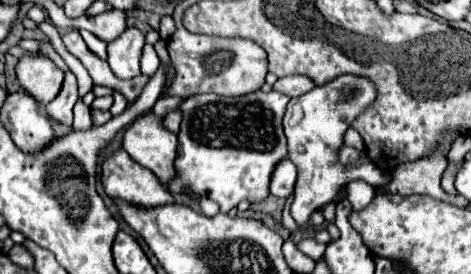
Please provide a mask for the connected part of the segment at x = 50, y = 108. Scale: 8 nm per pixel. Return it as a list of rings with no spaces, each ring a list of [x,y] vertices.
[[[65,71],[65,81],[59,95],[45,105],[45,111],[51,119],[71,125],[73,123],[73,105],[77,101],[77,77],[71,71]]]

